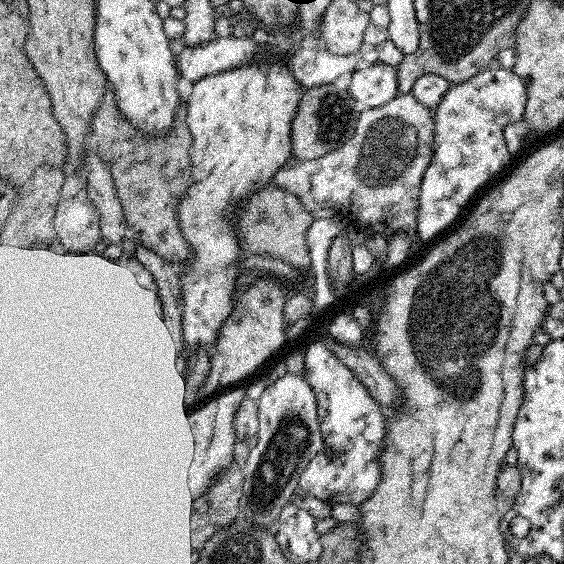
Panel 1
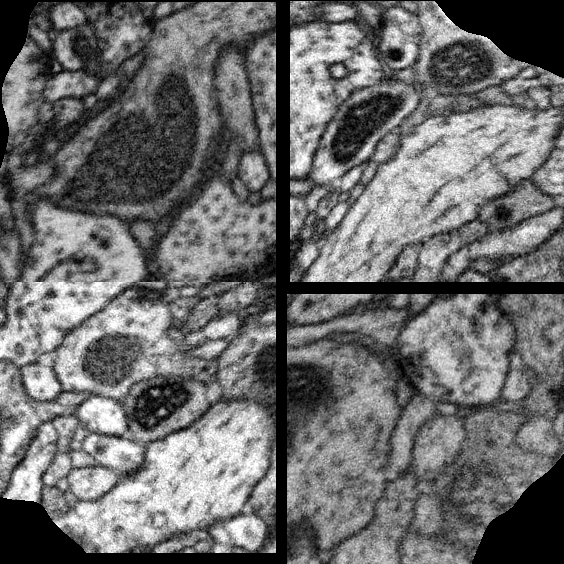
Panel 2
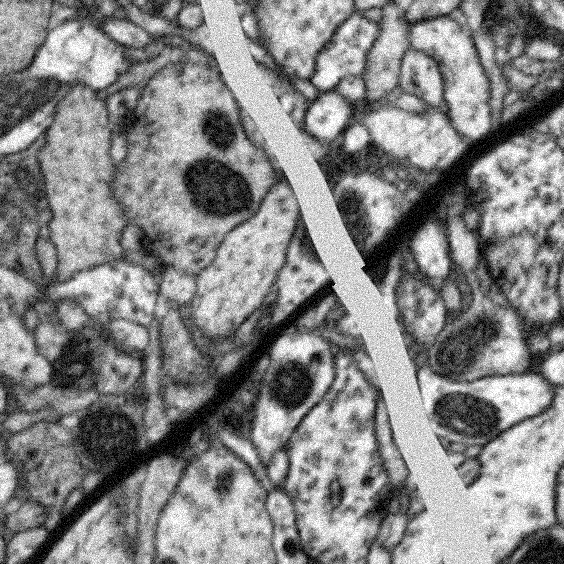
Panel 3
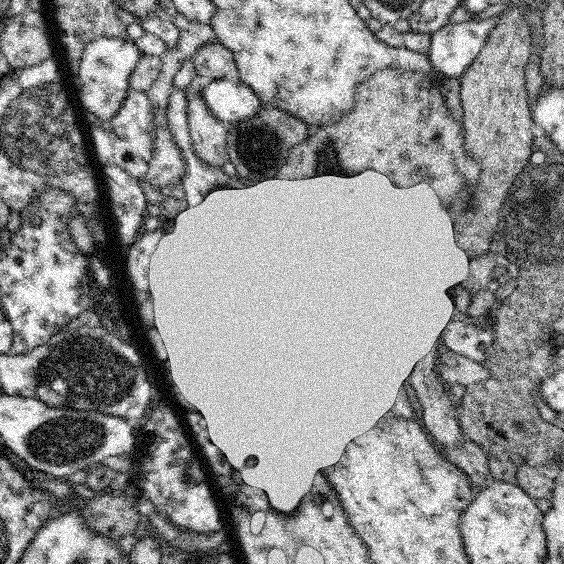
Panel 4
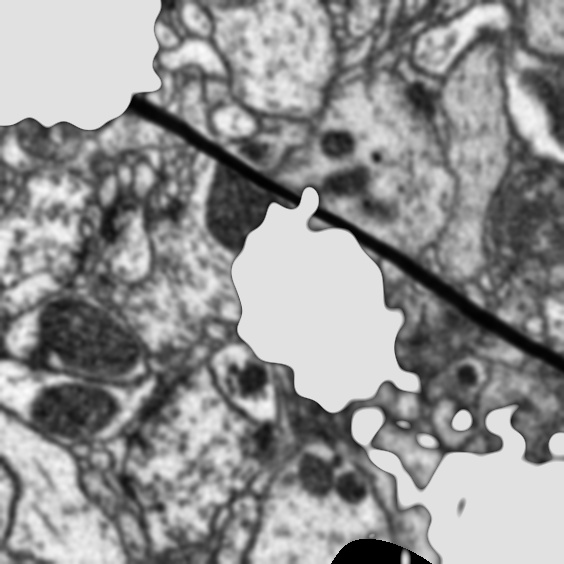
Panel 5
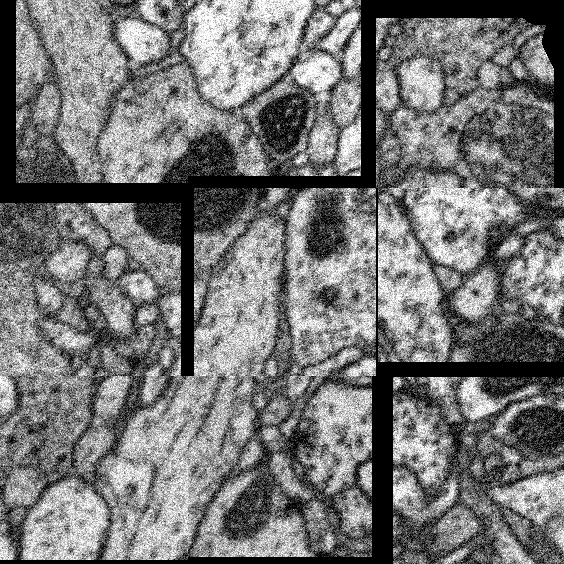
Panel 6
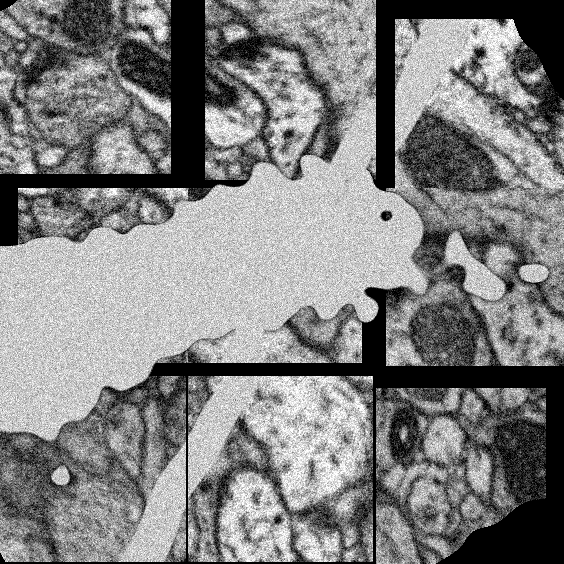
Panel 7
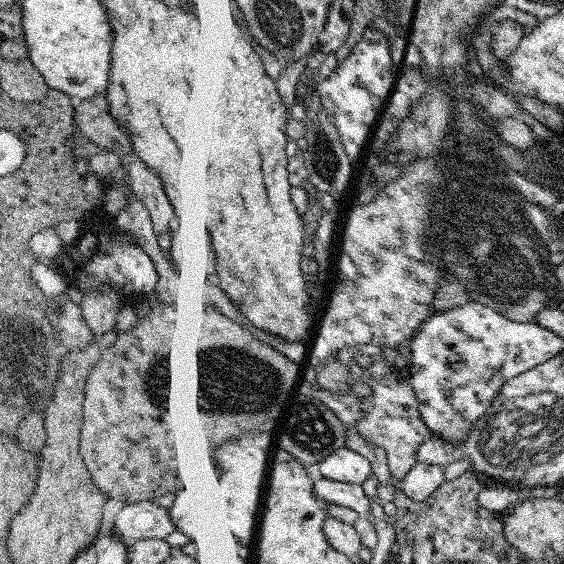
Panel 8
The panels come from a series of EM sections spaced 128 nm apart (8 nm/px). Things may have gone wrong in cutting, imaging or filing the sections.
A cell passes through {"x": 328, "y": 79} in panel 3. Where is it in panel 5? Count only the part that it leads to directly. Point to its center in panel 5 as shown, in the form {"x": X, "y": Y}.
{"x": 193, "y": 51}

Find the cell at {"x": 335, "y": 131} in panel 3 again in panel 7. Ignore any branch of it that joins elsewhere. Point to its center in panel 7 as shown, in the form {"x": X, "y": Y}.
{"x": 445, "y": 439}

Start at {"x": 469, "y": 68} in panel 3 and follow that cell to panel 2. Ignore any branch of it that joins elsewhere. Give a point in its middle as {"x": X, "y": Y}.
{"x": 39, "y": 380}

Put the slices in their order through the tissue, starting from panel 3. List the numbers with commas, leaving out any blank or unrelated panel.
3, 5, 4, 6, 8, 2, 1, 7

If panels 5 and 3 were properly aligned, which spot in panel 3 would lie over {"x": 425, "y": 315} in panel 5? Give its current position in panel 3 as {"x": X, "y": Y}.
{"x": 138, "y": 353}

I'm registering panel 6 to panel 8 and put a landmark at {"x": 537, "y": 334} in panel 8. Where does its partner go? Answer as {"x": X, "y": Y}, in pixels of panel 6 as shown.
{"x": 513, "y": 227}

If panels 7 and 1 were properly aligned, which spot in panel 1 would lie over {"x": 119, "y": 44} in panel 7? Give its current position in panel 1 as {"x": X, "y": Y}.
{"x": 257, "y": 534}

